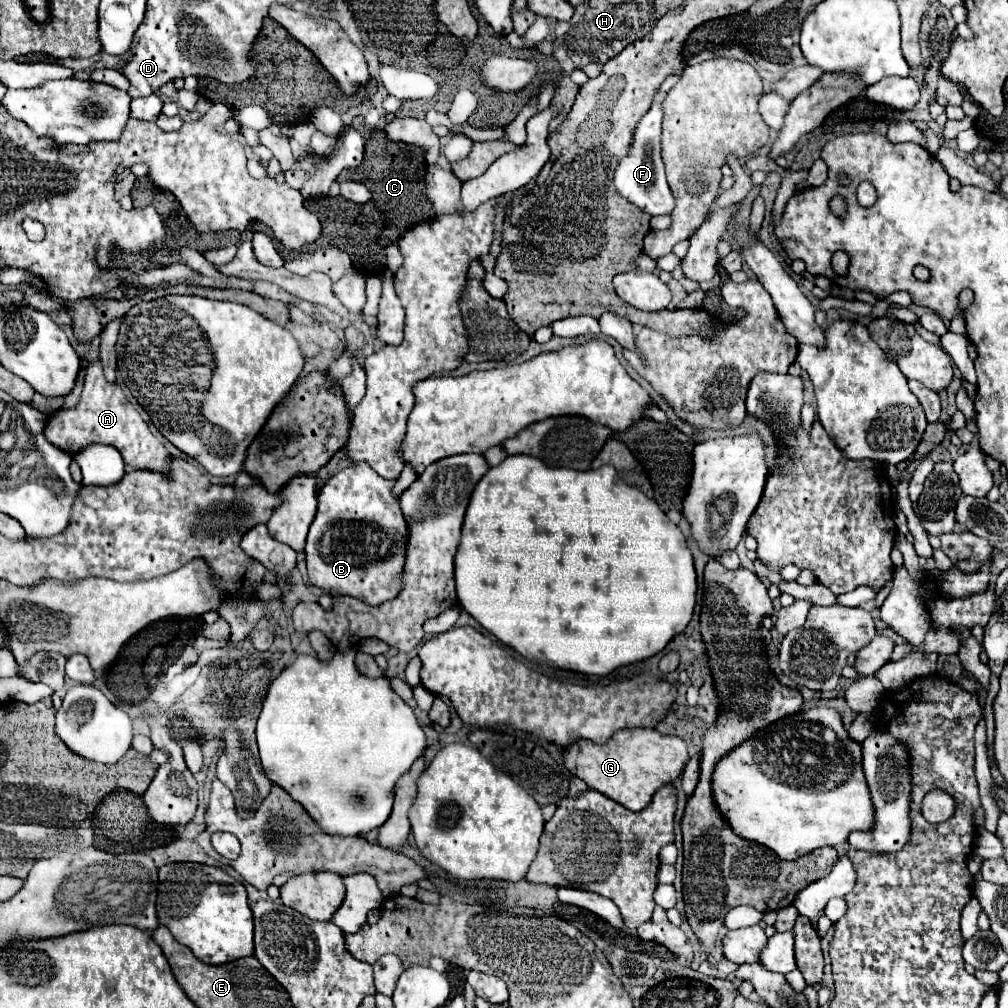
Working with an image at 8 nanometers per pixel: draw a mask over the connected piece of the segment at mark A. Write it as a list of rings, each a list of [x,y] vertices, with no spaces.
[[[91,362],[87,366],[87,378],[83,396],[77,408],[71,410],[59,410],[55,412],[47,422],[47,440],[53,442],[61,450],[79,452],[79,448],[85,448],[89,444],[111,444],[115,446],[125,464],[139,468],[139,470],[157,470],[167,472],[169,470],[169,452],[165,446],[151,434],[145,420],[139,416],[139,412],[127,402],[123,390],[117,384],[109,384],[103,376],[101,362]]]

